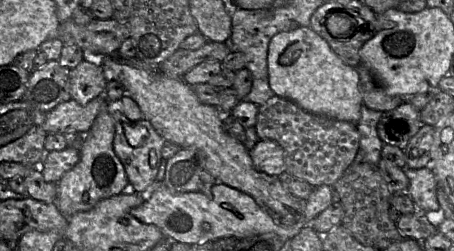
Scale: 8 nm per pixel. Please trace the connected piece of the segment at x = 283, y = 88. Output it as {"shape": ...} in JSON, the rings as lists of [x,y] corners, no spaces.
{"shape":[[[309,27],[274,35],[268,46],[269,85],[274,94],[293,101],[305,111],[357,124],[363,105],[356,68],[347,65],[328,42]]]}

